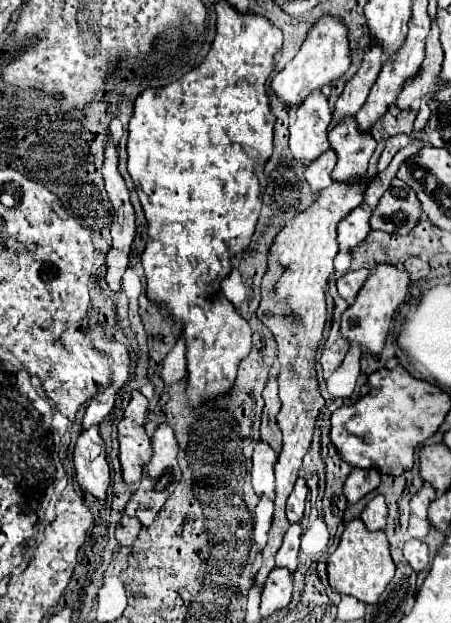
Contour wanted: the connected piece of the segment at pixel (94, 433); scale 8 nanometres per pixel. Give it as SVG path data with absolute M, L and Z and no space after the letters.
M98 425L84 429L78 437L74 447L74 467L82 491L104 501L106 489L110 485L110 467L106 461L106 443Z

